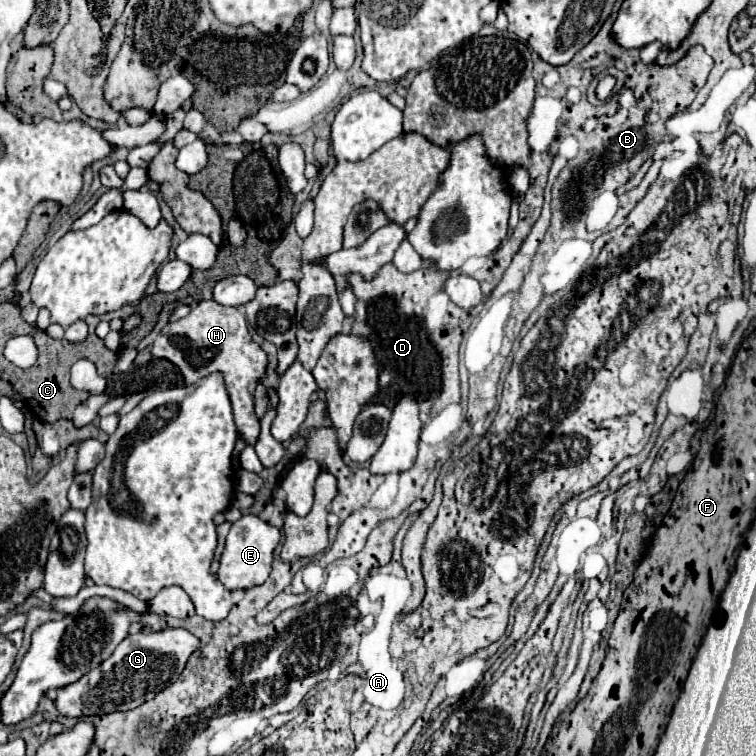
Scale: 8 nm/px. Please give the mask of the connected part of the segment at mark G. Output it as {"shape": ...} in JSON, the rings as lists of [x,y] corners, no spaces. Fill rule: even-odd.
{"shape":[[[165,628],[159,632],[139,630],[135,634],[129,634],[103,664],[89,670],[85,676],[81,676],[81,680],[59,688],[55,706],[63,716],[69,718],[103,716],[117,710],[133,710],[173,684],[183,672],[187,658],[197,648],[199,638],[195,638],[185,628]]]}

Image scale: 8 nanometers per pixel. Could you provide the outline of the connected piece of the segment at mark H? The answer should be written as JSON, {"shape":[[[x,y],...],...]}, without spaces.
{"shape":[[[215,300],[197,304],[187,318],[163,326],[161,334],[153,342],[151,354],[153,358],[163,358],[175,364],[185,384],[195,384],[199,378],[205,378],[213,372],[221,372],[233,406],[233,420],[239,438],[249,446],[257,442],[261,426],[259,426],[259,418],[255,416],[253,392],[257,384],[265,378],[269,360],[267,354],[261,350],[261,346],[253,342],[245,314],[239,308],[221,306]]]}

